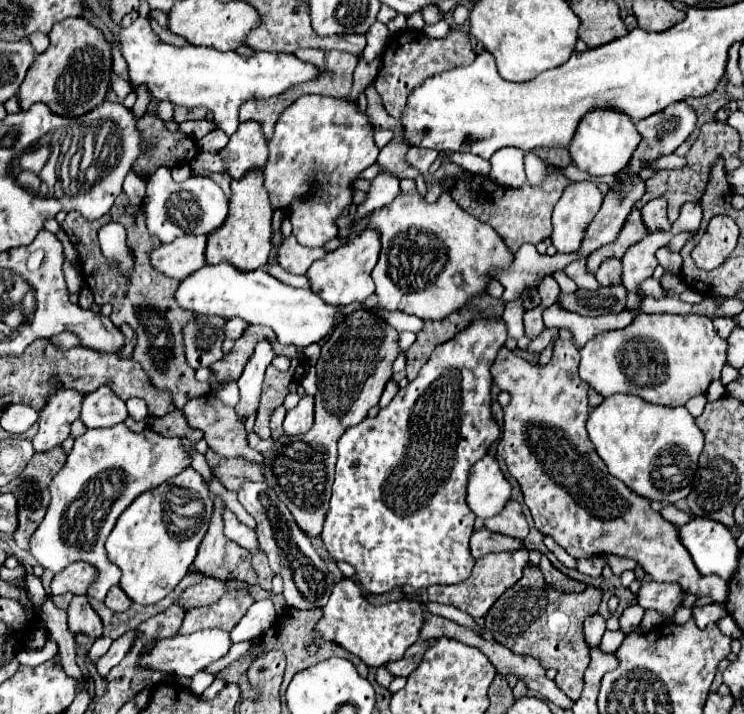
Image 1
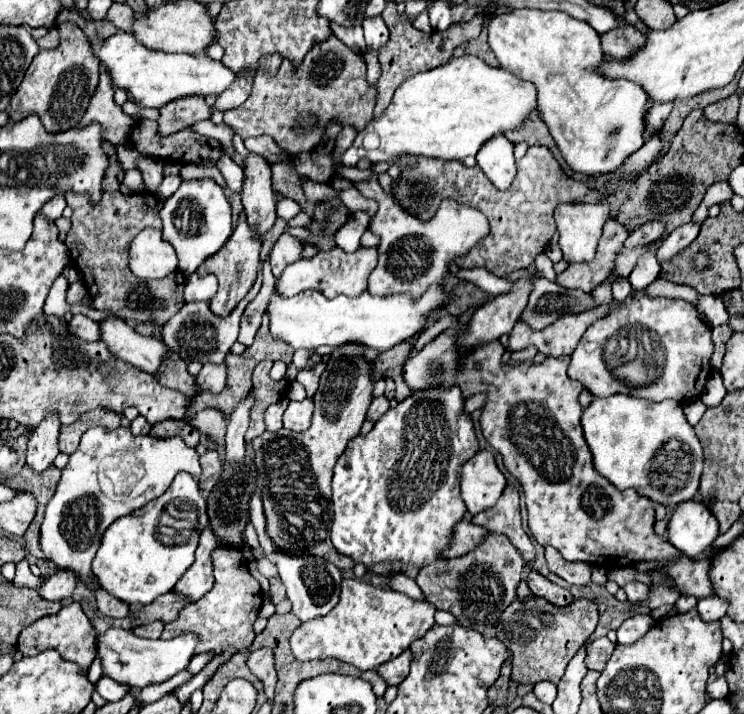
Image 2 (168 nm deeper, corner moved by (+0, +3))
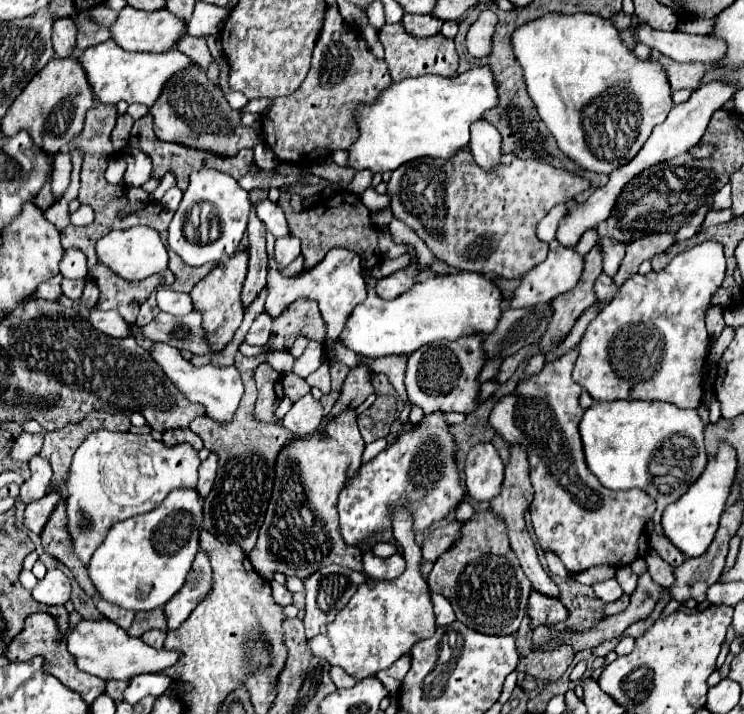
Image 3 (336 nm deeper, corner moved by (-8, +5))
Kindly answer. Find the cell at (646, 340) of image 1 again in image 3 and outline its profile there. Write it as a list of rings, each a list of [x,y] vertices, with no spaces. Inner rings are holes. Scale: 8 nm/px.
[[[702,242],[674,256],[668,268],[660,272],[650,272],[648,276],[634,274],[628,278],[622,284],[620,294],[588,324],[580,340],[580,356],[572,378],[584,386],[594,400],[662,400],[676,404],[678,408],[698,408],[704,396],[704,388],[700,388],[698,382],[702,382],[702,370],[710,348],[704,312],[710,304],[710,296],[722,284],[724,272],[724,248],[718,242]]]

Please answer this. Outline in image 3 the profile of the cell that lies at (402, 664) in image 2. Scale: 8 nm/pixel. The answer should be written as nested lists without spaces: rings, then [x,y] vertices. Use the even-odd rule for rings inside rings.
[[[406,654],[406,656],[402,656],[400,660],[396,660],[390,668],[380,670],[380,672],[376,674],[376,678],[386,686],[386,690],[388,690],[392,696],[398,694],[398,688],[400,688],[404,676],[406,676],[408,670],[410,670],[410,662],[412,662],[412,658],[410,658],[410,654]]]

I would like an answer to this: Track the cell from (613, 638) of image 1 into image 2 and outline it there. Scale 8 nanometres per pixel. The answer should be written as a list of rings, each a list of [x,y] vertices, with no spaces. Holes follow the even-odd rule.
[[[598,638],[586,648],[586,668],[602,672],[606,662],[610,660],[614,644],[608,638]]]

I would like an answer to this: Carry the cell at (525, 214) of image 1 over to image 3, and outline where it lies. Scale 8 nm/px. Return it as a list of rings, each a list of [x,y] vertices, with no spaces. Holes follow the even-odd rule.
[[[460,150],[452,160],[416,160],[404,164],[396,168],[388,180],[394,216],[410,226],[440,260],[456,270],[494,274],[502,278],[520,278],[548,256],[548,242],[542,242],[536,236],[538,222],[556,204],[566,204],[586,188],[588,182],[584,178],[558,170],[540,158],[514,160],[512,164],[484,172],[466,150]]]

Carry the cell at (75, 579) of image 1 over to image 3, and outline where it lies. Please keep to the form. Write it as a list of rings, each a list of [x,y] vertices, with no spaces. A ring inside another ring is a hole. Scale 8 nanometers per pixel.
[[[48,570],[46,576],[38,582],[38,586],[32,590],[36,602],[44,602],[50,606],[66,604],[70,600],[70,594],[70,578],[62,570]]]

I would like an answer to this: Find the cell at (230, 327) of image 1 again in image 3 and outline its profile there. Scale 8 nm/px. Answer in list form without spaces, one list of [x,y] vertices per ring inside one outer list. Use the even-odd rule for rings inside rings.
[[[264,310],[252,324],[252,328],[246,334],[246,342],[250,346],[264,346],[270,338],[270,326],[272,326],[272,316]]]

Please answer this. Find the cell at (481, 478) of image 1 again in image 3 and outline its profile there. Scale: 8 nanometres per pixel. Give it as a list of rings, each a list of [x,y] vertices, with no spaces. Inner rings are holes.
[[[490,442],[478,444],[470,450],[464,466],[464,482],[470,498],[476,502],[490,502],[500,494],[504,464]]]

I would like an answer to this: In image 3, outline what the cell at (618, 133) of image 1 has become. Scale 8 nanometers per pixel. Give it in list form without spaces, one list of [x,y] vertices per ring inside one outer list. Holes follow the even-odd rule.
[[[544,14],[538,20],[518,26],[510,36],[512,52],[524,70],[528,94],[540,118],[558,142],[558,148],[580,168],[610,174],[638,154],[652,128],[662,124],[672,108],[670,86],[652,60],[640,60],[618,36],[612,20],[596,14]]]

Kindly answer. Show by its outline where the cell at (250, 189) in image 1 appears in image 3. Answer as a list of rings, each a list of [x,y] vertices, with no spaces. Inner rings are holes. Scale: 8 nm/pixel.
[[[236,252],[232,258],[228,258],[224,264],[216,264],[206,278],[202,278],[194,290],[190,292],[194,308],[202,310],[204,314],[204,328],[212,334],[212,346],[216,346],[216,352],[220,352],[236,334],[238,326],[244,318],[244,304],[242,304],[242,286],[248,274],[248,252]]]

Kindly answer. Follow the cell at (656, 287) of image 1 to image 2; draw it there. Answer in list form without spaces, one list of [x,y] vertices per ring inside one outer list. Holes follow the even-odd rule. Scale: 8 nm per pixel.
[[[610,276],[604,284],[600,284],[594,292],[592,292],[592,296],[596,298],[596,306],[600,306],[600,304],[610,304],[612,302],[612,294],[610,294],[610,282],[614,280],[614,276]]]

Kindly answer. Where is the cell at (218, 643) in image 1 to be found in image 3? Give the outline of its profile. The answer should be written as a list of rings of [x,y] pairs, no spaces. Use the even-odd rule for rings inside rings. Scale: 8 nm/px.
[[[82,620],[68,636],[68,650],[76,658],[80,670],[94,674],[102,680],[130,680],[138,674],[156,674],[174,666],[182,658],[182,652],[166,648],[156,650],[142,642],[142,638],[130,636],[126,630],[110,620]]]

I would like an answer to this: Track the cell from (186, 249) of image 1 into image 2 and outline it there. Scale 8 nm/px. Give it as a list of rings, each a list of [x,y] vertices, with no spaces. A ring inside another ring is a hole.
[[[146,228],[130,244],[128,268],[140,280],[164,278],[176,272],[178,258],[174,248],[162,240],[160,230]]]

